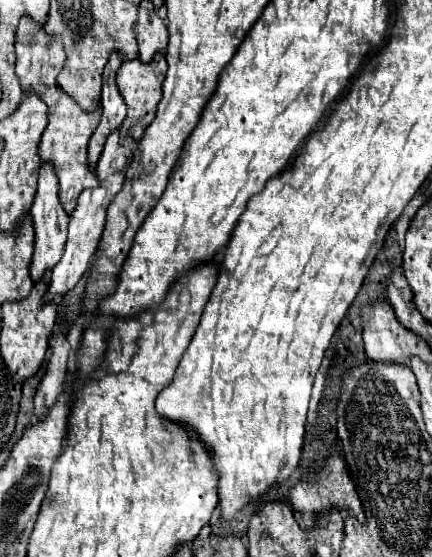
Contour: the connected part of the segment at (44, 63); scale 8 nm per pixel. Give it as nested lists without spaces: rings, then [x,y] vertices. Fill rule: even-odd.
[[[22,17],[16,33],[16,75],[20,77],[22,89],[34,89],[44,103],[48,105],[48,127],[44,129],[42,141],[40,141],[40,159],[52,161],[60,179],[60,201],[66,209],[66,213],[74,211],[78,195],[86,187],[96,187],[98,179],[94,169],[88,165],[88,141],[94,133],[96,125],[100,123],[100,111],[102,107],[96,105],[92,111],[80,109],[80,105],[64,93],[56,81],[60,71],[66,63],[66,53],[60,37],[50,35],[44,31],[44,25],[36,25],[32,17]]]

